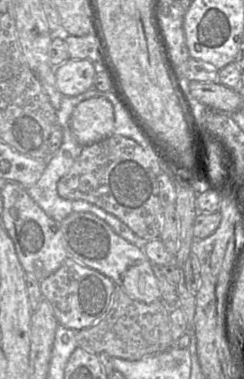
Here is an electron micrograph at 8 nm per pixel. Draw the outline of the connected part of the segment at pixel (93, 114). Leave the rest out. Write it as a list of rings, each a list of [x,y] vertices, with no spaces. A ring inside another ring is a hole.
[[[92,97],[79,103],[73,110],[70,129],[82,146],[90,146],[113,135],[114,108],[102,97]]]

